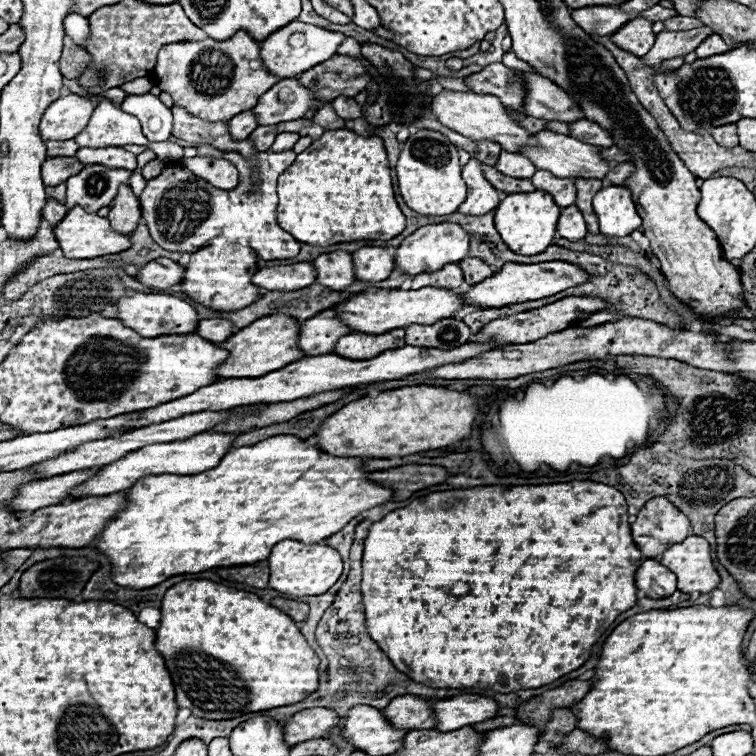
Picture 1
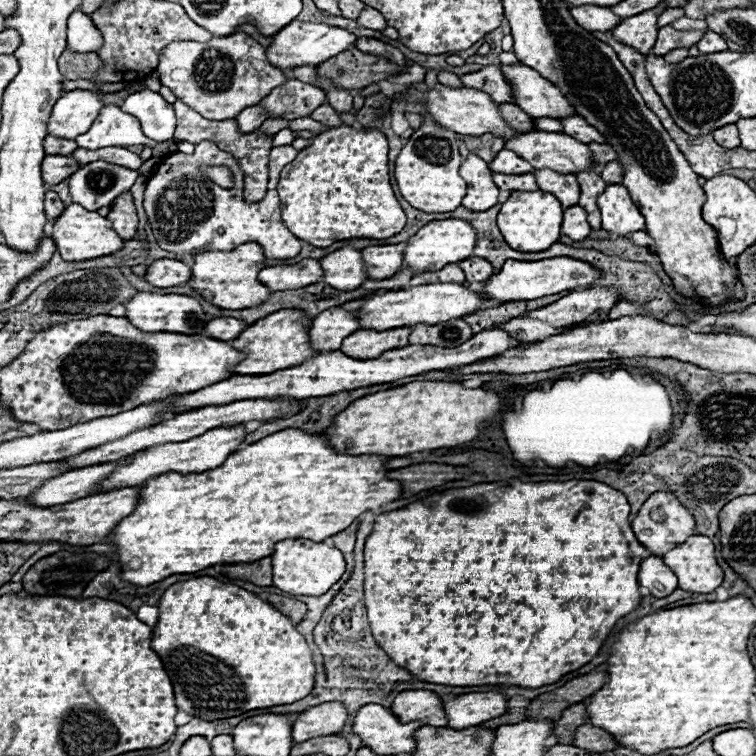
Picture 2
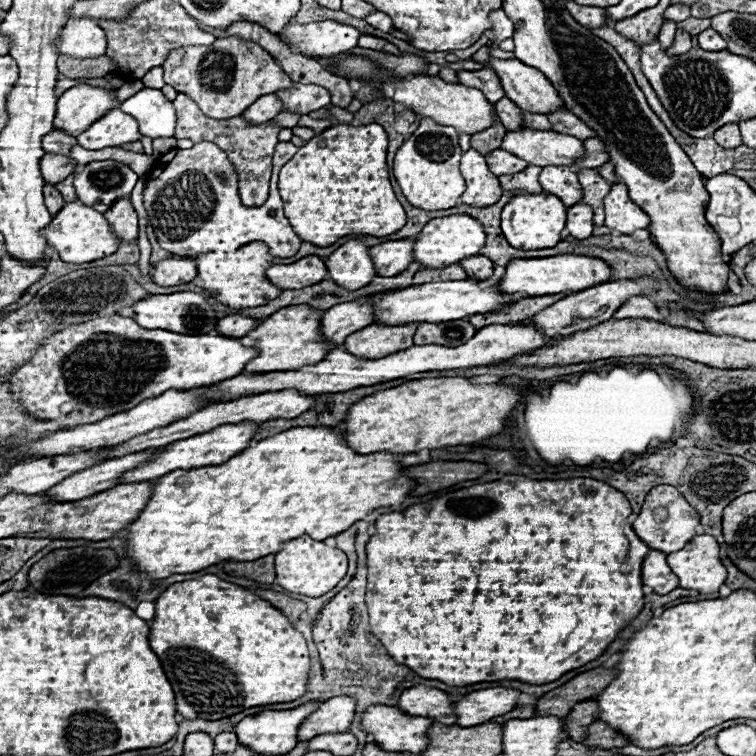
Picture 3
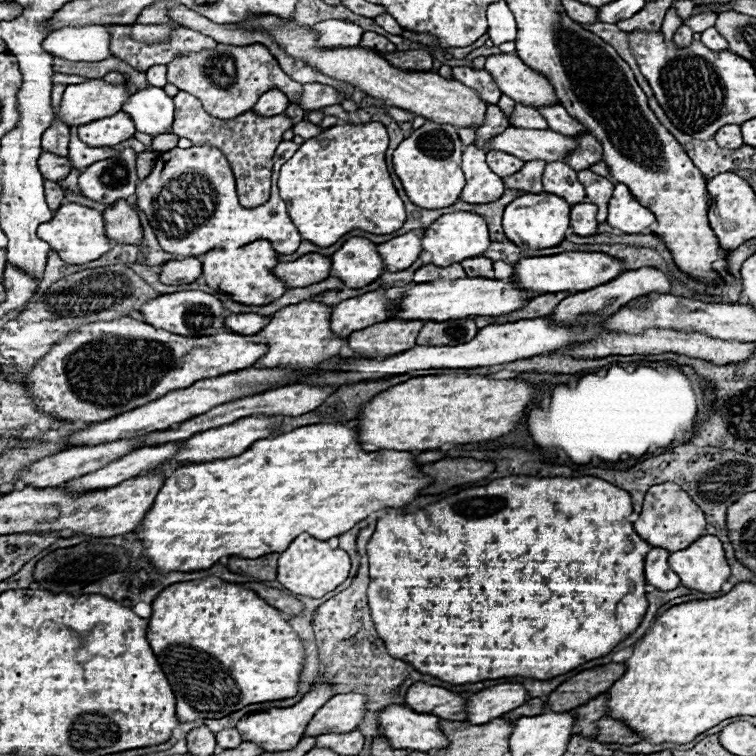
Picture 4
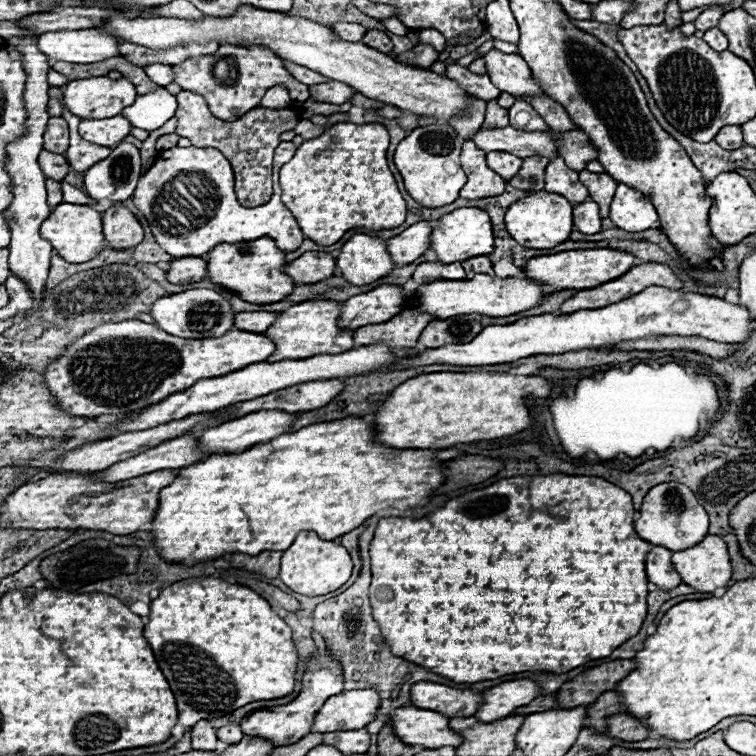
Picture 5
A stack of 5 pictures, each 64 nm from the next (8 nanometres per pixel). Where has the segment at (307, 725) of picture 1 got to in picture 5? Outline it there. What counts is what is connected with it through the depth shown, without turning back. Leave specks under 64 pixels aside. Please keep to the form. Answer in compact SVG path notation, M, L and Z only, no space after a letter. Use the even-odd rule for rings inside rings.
M374 688L346 690L330 696L314 718L312 732L338 732L344 728L368 726L380 708L380 696Z

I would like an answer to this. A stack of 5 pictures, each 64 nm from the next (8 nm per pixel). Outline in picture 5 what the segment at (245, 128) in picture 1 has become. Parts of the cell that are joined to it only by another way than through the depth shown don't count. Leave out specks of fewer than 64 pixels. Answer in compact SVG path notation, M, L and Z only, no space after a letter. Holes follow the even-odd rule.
M276 86L276 88L270 88L266 94L264 94L264 100L260 102L260 106L264 108L284 108L288 106L292 100L290 100L290 94L288 94L288 88L286 86Z

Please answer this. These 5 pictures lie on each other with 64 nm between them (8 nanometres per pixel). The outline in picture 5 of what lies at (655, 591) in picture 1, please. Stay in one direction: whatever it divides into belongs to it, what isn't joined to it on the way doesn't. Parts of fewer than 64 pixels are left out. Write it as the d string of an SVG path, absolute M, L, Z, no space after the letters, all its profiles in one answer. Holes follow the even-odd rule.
M654 546L648 552L648 558L646 558L646 574L648 574L648 580L652 584L656 584L658 588L672 590L678 584L682 584L680 574L674 570L670 556L672 556L672 552L668 548L662 548L662 546Z

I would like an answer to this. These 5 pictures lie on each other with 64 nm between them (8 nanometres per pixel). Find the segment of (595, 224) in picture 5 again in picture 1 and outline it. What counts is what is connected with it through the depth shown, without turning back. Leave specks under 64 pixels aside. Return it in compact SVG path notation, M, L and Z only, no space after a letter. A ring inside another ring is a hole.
M576 206L564 208L562 214L560 214L560 224L558 224L558 230L556 232L558 232L558 236L568 238L570 242L582 240L588 234L582 212Z

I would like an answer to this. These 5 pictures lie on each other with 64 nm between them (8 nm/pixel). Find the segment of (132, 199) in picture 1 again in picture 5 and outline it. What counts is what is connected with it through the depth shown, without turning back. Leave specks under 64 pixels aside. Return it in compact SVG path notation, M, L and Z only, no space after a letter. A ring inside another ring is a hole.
M114 204L102 216L104 240L110 248L134 248L144 240L144 230L136 216L122 204Z

